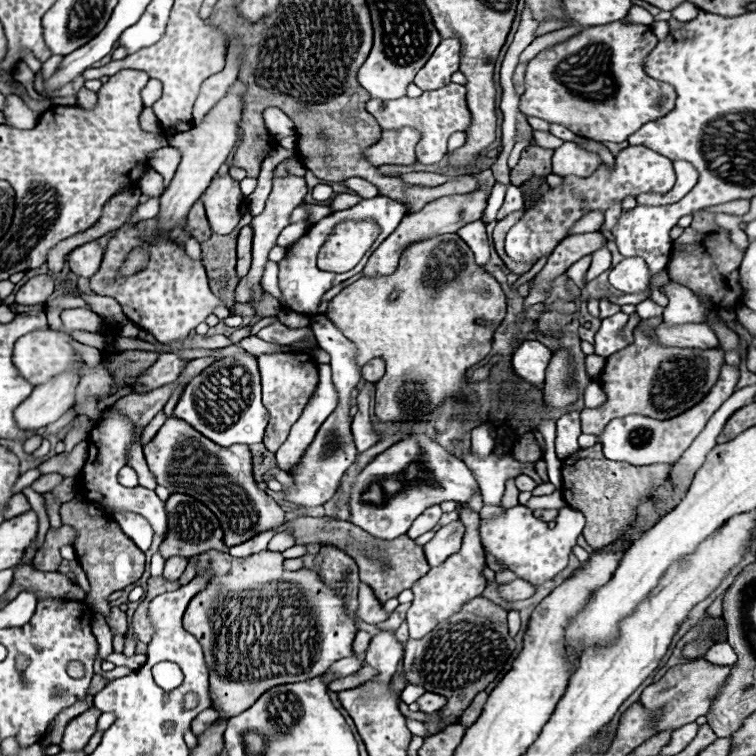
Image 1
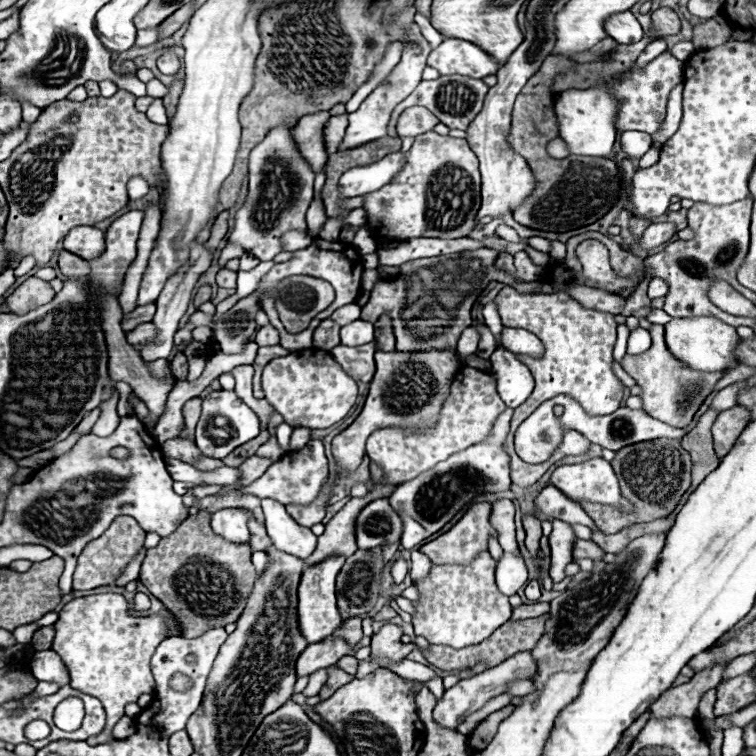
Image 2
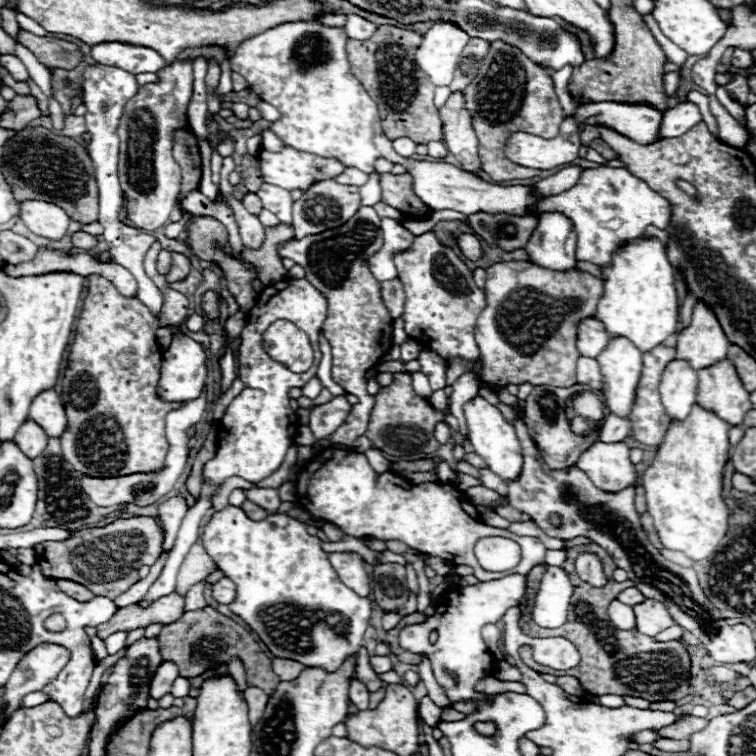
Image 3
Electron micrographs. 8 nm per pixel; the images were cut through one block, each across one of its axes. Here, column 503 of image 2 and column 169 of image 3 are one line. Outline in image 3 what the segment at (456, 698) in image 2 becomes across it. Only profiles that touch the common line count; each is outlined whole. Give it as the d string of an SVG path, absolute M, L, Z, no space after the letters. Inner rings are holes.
M162 662L150 682L150 696L160 700L162 696L170 694L170 688L176 678L178 678L178 668L172 662Z

